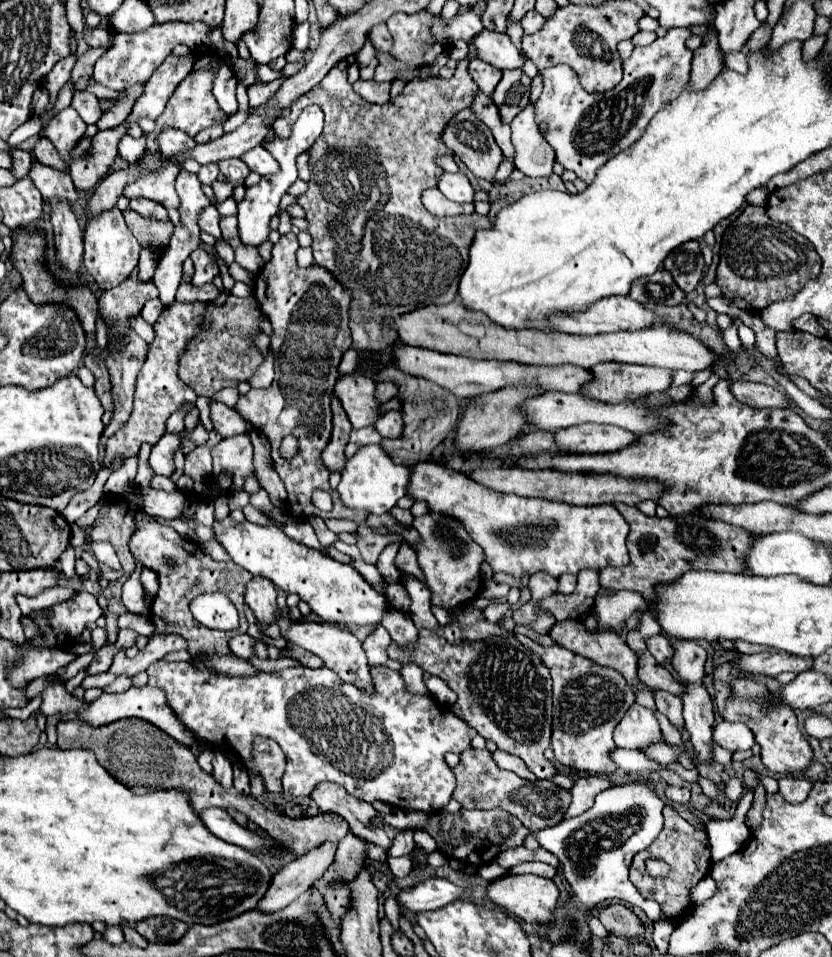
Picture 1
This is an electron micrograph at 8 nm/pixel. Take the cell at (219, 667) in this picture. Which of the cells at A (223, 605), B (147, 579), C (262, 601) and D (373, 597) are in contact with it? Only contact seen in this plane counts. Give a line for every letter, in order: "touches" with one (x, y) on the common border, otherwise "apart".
A: touches (211, 627)
B: touches (157, 578)
C: touches (245, 589)
D: touches (242, 567)

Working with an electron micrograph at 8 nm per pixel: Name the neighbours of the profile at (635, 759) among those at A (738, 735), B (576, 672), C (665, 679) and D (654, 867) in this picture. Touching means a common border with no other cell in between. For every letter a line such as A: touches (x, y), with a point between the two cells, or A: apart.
A: apart
B: touches (610, 758)
C: apart
D: apart

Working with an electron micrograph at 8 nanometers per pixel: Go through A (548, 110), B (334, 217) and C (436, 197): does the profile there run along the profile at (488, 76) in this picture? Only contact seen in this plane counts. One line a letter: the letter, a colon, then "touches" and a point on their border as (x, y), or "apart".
A: apart
B: touches (470, 74)
C: apart

